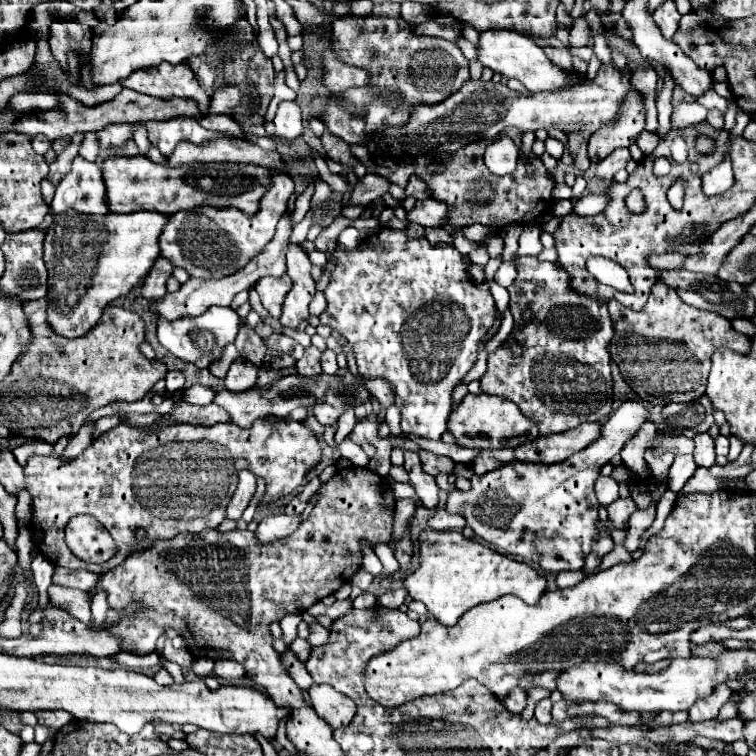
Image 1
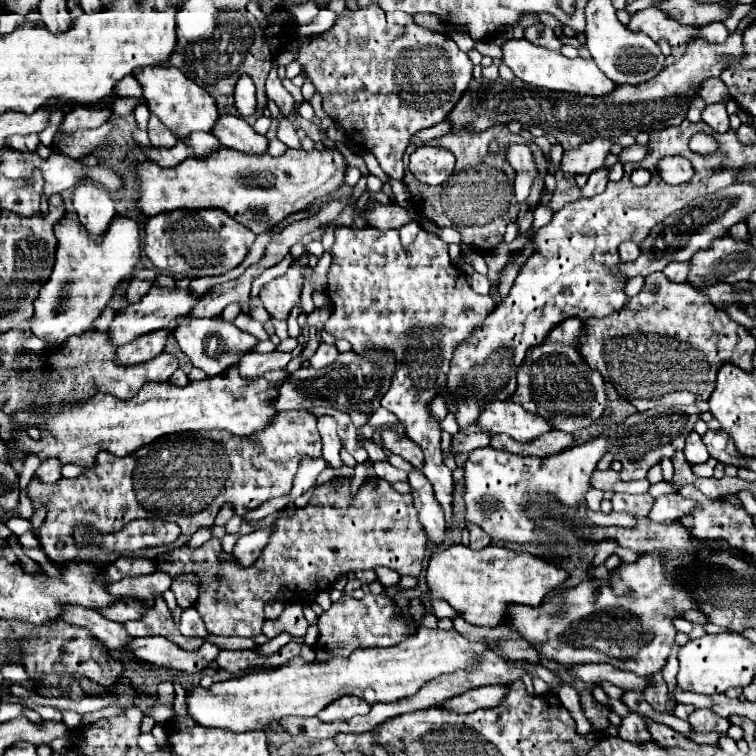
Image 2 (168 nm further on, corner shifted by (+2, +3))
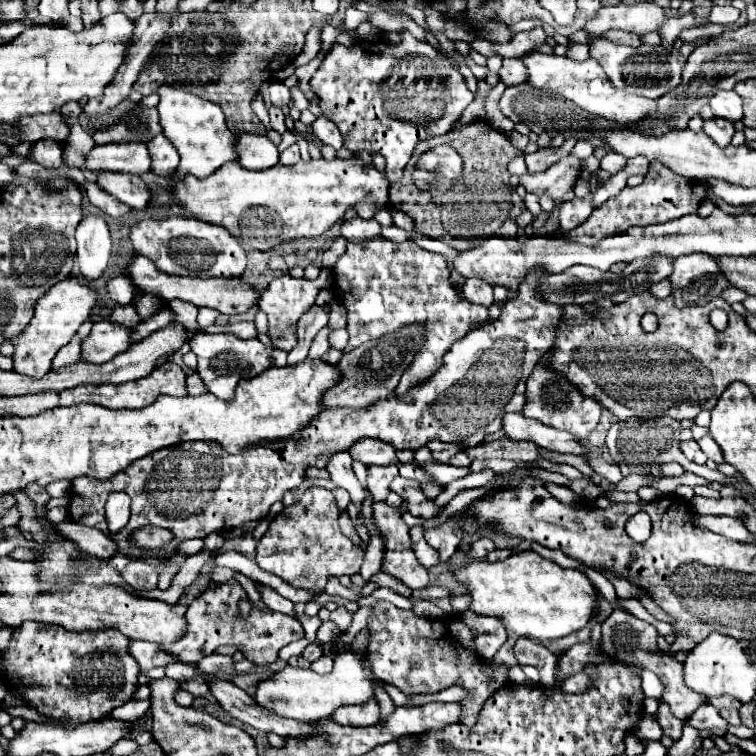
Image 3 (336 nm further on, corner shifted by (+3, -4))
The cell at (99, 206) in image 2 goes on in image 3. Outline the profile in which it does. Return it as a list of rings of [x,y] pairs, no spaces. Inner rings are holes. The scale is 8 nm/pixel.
[[[88,215],[76,229],[78,241],[78,269],[86,281],[98,279],[110,261],[112,237],[108,223],[98,215]]]

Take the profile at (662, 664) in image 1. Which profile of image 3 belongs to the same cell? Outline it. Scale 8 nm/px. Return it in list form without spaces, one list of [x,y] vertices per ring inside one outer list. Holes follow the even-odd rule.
[[[660,701],[656,719],[658,719],[658,723],[660,723],[664,735],[668,735],[668,737],[672,737],[672,739],[680,739],[684,723],[678,721],[678,717],[674,717],[674,713],[670,713],[670,705],[666,705],[664,701]]]

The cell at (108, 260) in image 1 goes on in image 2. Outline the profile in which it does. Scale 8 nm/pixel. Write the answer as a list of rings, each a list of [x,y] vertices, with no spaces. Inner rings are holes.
[[[127,218],[113,220],[101,244],[91,242],[81,226],[71,220],[61,220],[59,226],[55,226],[55,234],[59,238],[55,268],[47,284],[39,290],[35,300],[35,314],[31,318],[31,332],[49,346],[59,346],[69,336],[83,334],[107,306],[117,284],[133,272],[141,256],[141,230],[137,222]]]

